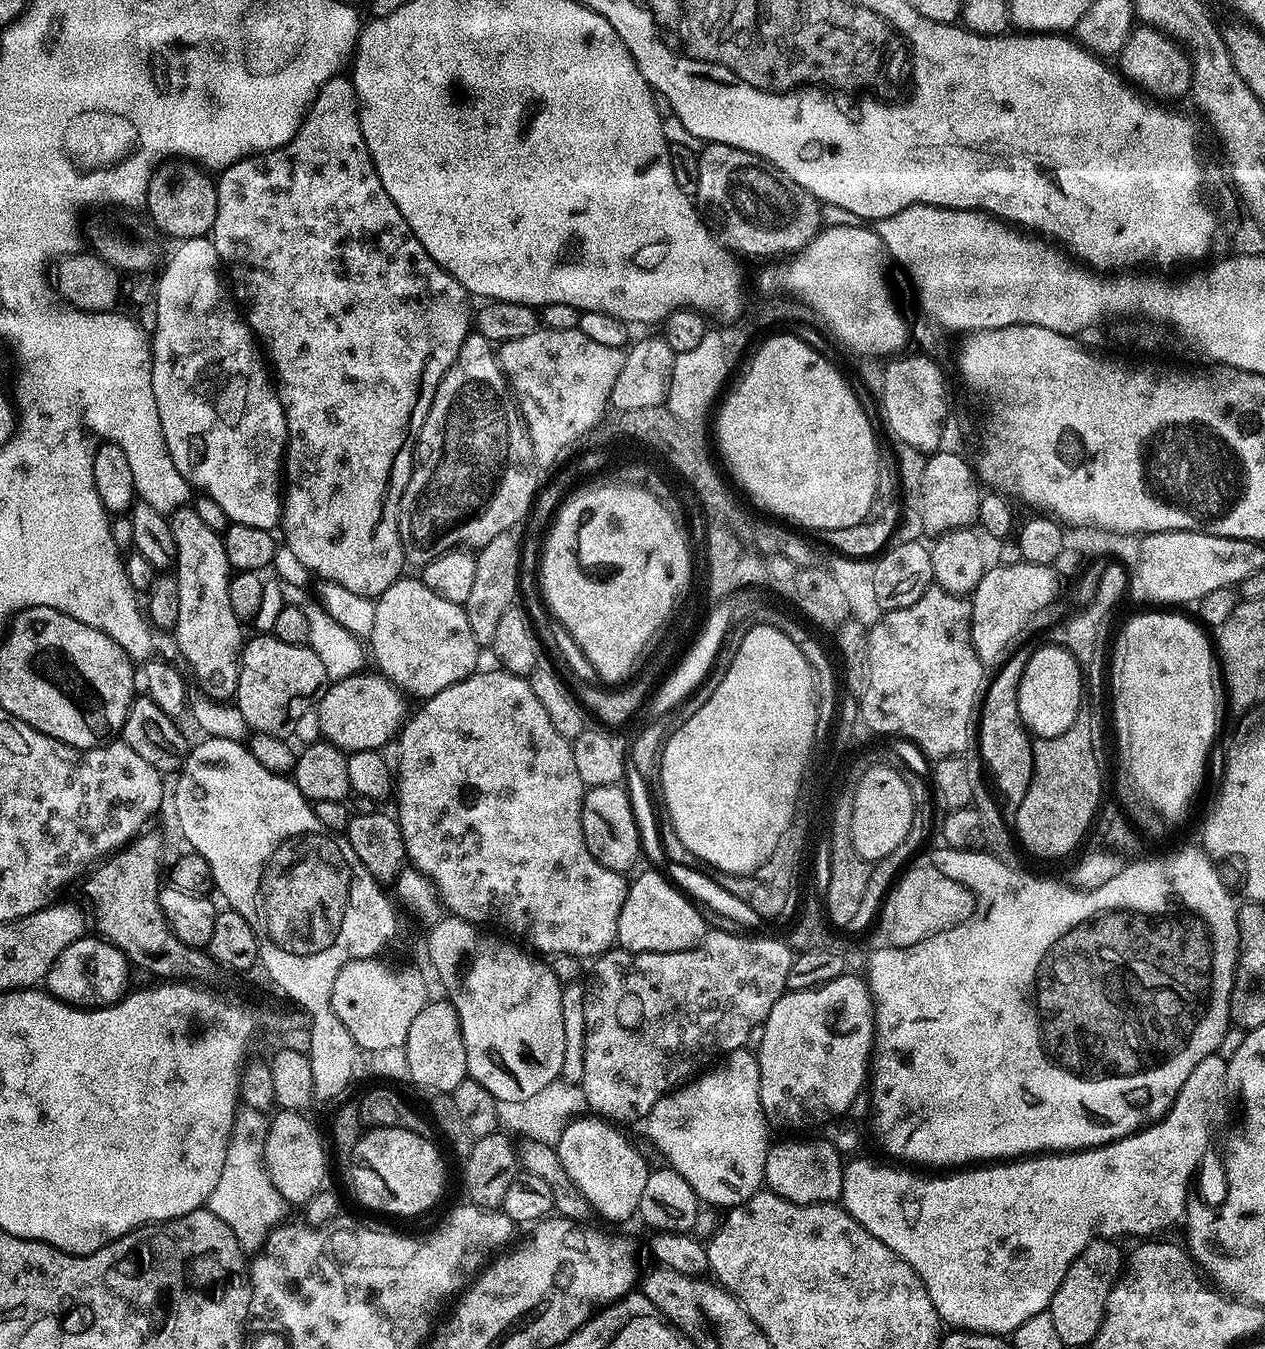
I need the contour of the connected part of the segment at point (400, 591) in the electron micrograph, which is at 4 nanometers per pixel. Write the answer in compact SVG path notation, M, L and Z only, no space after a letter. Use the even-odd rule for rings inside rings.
M419 578L396 580L375 601L370 642L372 642L372 656L376 659L375 667L379 675L392 681L403 693L410 692L414 696L420 696L419 698L433 696L446 690L446 686L454 686L462 682L478 668L476 664L478 642L470 630L465 605L446 602L446 598L434 594L434 590L430 590L430 586L426 586Z

